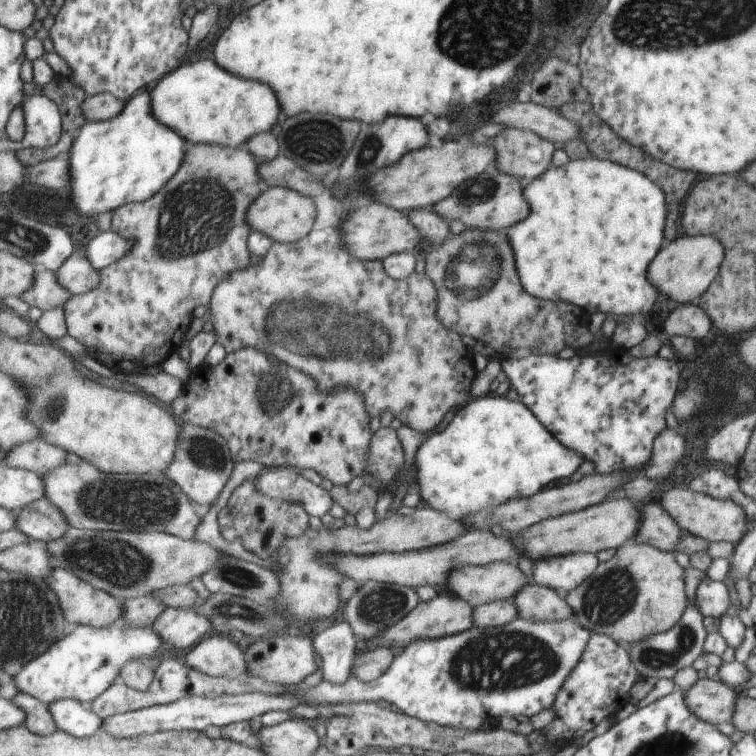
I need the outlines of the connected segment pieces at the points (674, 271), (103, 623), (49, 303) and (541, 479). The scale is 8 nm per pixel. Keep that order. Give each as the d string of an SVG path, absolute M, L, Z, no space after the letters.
M710 235L683 236L668 242L660 254L654 258L648 270L648 282L658 288L668 301L675 305L694 303L710 288L712 280L718 276L724 258L724 246Z
M54 567L50 576L46 576L44 580L52 588L54 594L57 594L60 599L62 614L65 615L66 622L71 622L72 625L93 626L97 629L103 629L122 617L123 602L114 598L114 595L106 594L106 591L96 590L94 586L90 586L89 582L84 582L78 578L77 574L72 574L70 570Z
M43 266L36 267L36 280L19 296L26 304L36 306L41 311L62 307L70 297L70 292L58 282L57 273Z
M490 393L471 398L457 409L454 418L442 432L426 437L415 455L417 476L414 489L426 506L456 520L480 510L492 510L512 499L534 496L547 486L564 482L576 472L582 461L582 454L566 450L566 446L562 446L522 402Z

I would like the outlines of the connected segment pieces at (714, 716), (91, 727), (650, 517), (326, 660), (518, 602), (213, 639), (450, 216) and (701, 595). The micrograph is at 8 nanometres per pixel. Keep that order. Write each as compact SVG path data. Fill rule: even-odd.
M709 674L684 691L684 700L694 716L716 726L732 720L738 695L739 690L722 684Z
M60 699L49 703L58 731L75 737L92 737L101 732L105 719L90 705L74 699Z
M652 502L638 505L638 510L640 510L640 526L636 530L634 542L676 553L676 546L684 531L680 530L674 518L670 518L660 504Z
M339 620L333 625L326 623L319 627L312 632L312 644L320 658L323 680L342 684L351 678L357 639L348 622Z
M529 582L522 590L518 590L512 602L518 608L520 620L554 622L574 616L574 610L570 610L563 594L534 582Z
M208 634L204 636L193 649L185 656L186 666L198 670L200 674L206 674L212 678L240 679L248 675L248 663L245 659L245 645L234 643L229 636Z
M490 165L482 174L462 182L452 190L450 196L442 198L432 205L432 210L444 219L444 222L461 221L468 230L492 230L502 232L530 214L530 204L524 198L522 188L525 183L510 174L500 172L496 165Z
M704 578L696 588L696 606L702 616L720 618L725 614L731 604L728 591L723 581Z

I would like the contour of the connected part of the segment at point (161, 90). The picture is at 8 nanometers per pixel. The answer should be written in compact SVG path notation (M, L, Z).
M190 59L186 66L181 66L180 69L174 70L172 74L169 74L162 82L158 82L158 86L154 86L150 90L152 95L152 107L154 118L158 119L158 122L162 122L164 126L169 126L172 130L178 131L187 140L189 145L195 144L211 144L216 146L227 146L227 147L242 147L246 142L248 142L251 136L254 136L260 132L270 131L274 124L278 123L278 116L282 114L282 106L274 94L274 90L268 86L265 82L254 82L247 78L242 78L241 75L230 74L230 71L226 71L220 66L220 64L215 63L213 60L200 59L195 60Z

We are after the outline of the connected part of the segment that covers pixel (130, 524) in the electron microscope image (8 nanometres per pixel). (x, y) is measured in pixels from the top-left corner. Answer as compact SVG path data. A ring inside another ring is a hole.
M82 461L79 464L64 462L62 466L46 472L44 479L44 500L52 502L64 514L70 528L98 531L150 531L168 533L183 539L192 539L202 519L202 508L193 504L186 496L185 491L177 483L166 478L163 473L112 474L98 470L97 466Z

